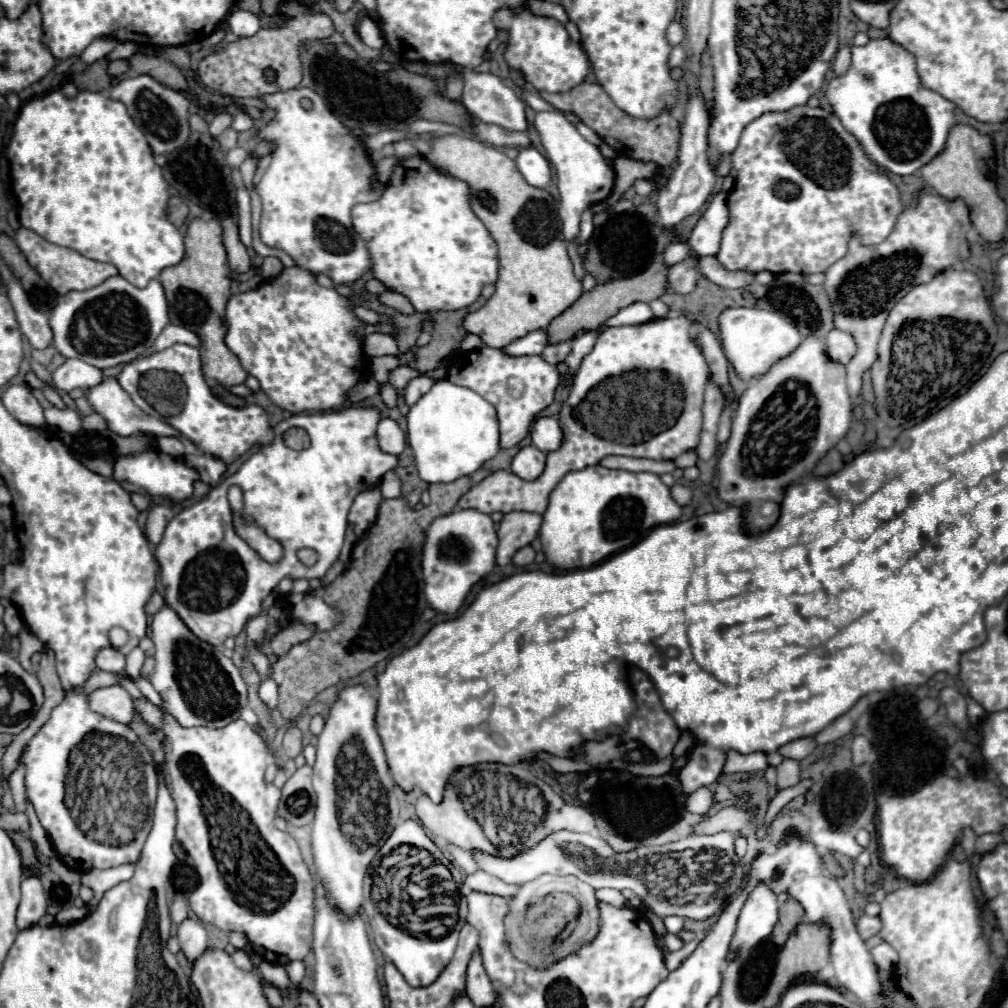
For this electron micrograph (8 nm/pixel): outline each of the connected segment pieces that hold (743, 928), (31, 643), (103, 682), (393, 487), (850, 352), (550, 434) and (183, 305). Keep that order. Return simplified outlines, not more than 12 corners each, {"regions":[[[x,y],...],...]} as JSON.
{"regions":[[[758,882],[738,916],[730,950],[772,934],[778,896]],[[30,632],[18,636],[18,662],[34,672],[30,662],[34,652],[42,652],[42,642]],[[96,670],[84,692],[116,686],[118,678],[112,672]],[[394,470],[380,482],[382,498],[398,498],[402,482]],[[836,328],[826,334],[828,356],[848,364],[856,354],[852,334]],[[556,418],[532,424],[532,444],[542,452],[558,450],[562,430]],[[194,218],[160,274],[170,322],[198,334],[204,376],[246,380],[228,350],[220,222]]]}

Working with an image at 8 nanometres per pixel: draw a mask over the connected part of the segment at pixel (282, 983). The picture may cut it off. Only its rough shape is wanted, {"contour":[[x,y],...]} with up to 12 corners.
{"contour":[[260,964],[260,974],[280,992],[288,992],[290,982],[284,966]]}

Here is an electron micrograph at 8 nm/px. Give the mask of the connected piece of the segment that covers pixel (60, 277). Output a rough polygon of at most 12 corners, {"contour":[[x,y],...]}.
{"contour":[[28,228],[16,244],[56,290],[88,290],[116,276],[112,264],[52,244]]}

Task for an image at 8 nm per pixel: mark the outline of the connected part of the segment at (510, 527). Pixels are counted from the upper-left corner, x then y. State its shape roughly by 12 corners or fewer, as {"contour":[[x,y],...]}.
{"contour":[[508,512],[498,528],[496,564],[528,546],[540,514]]}

